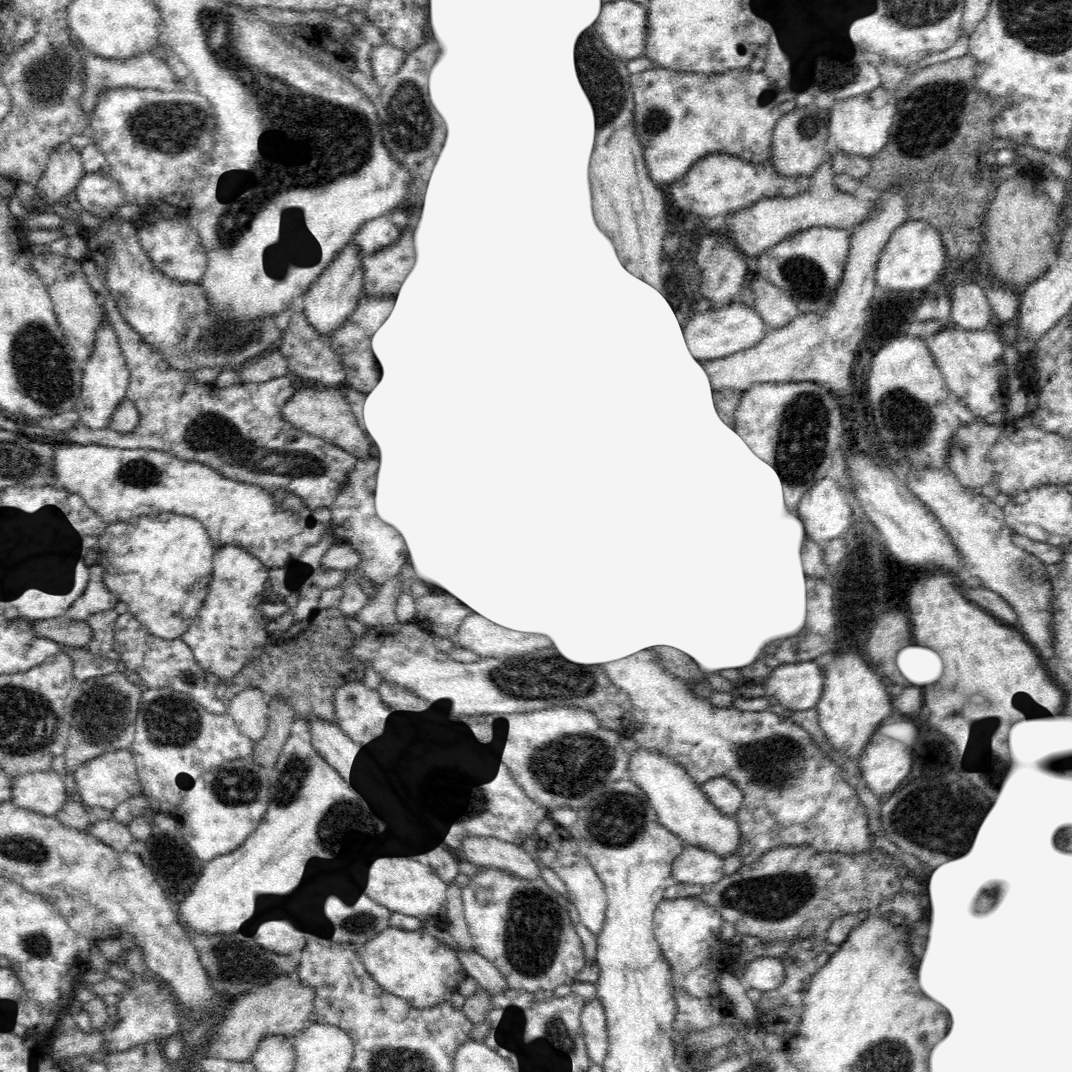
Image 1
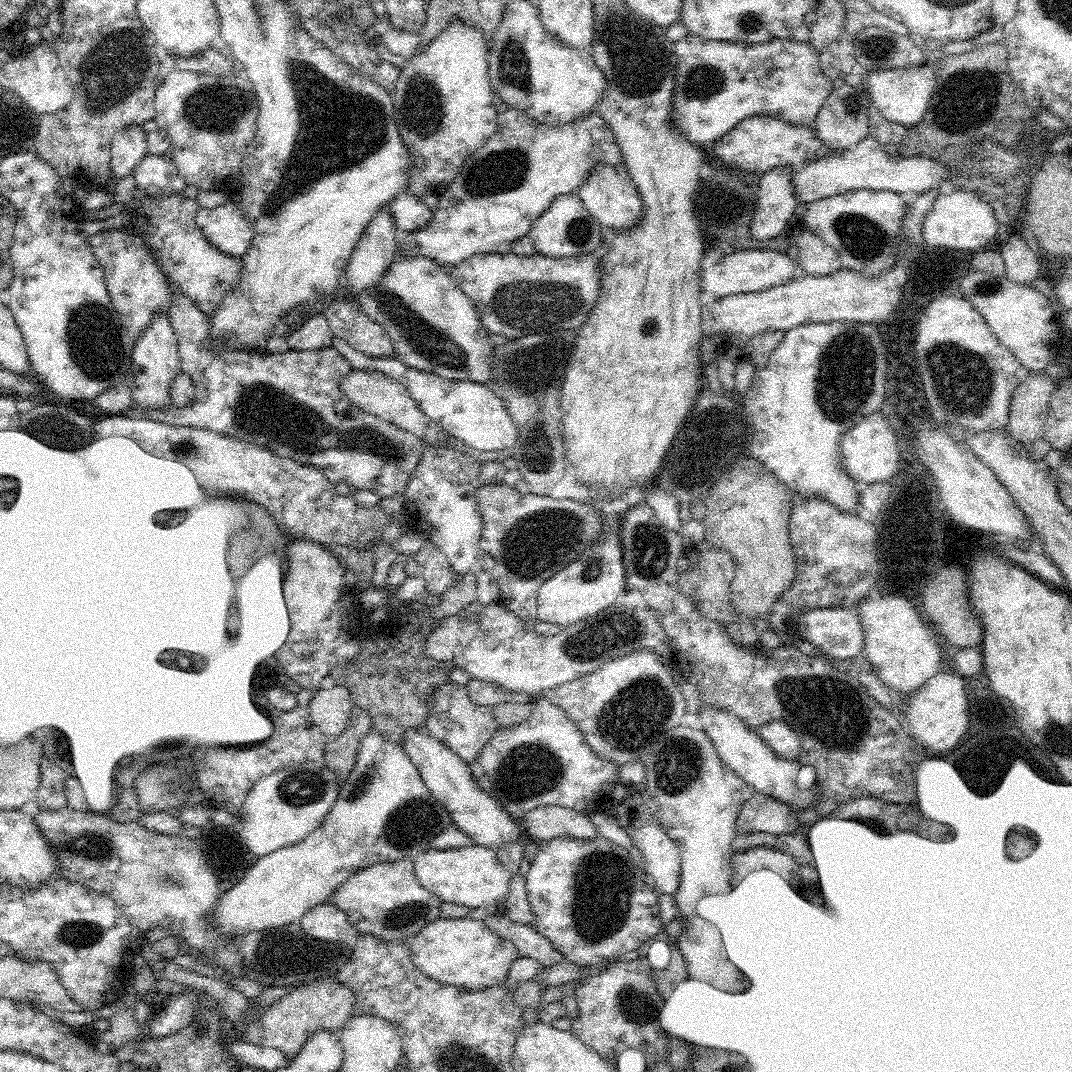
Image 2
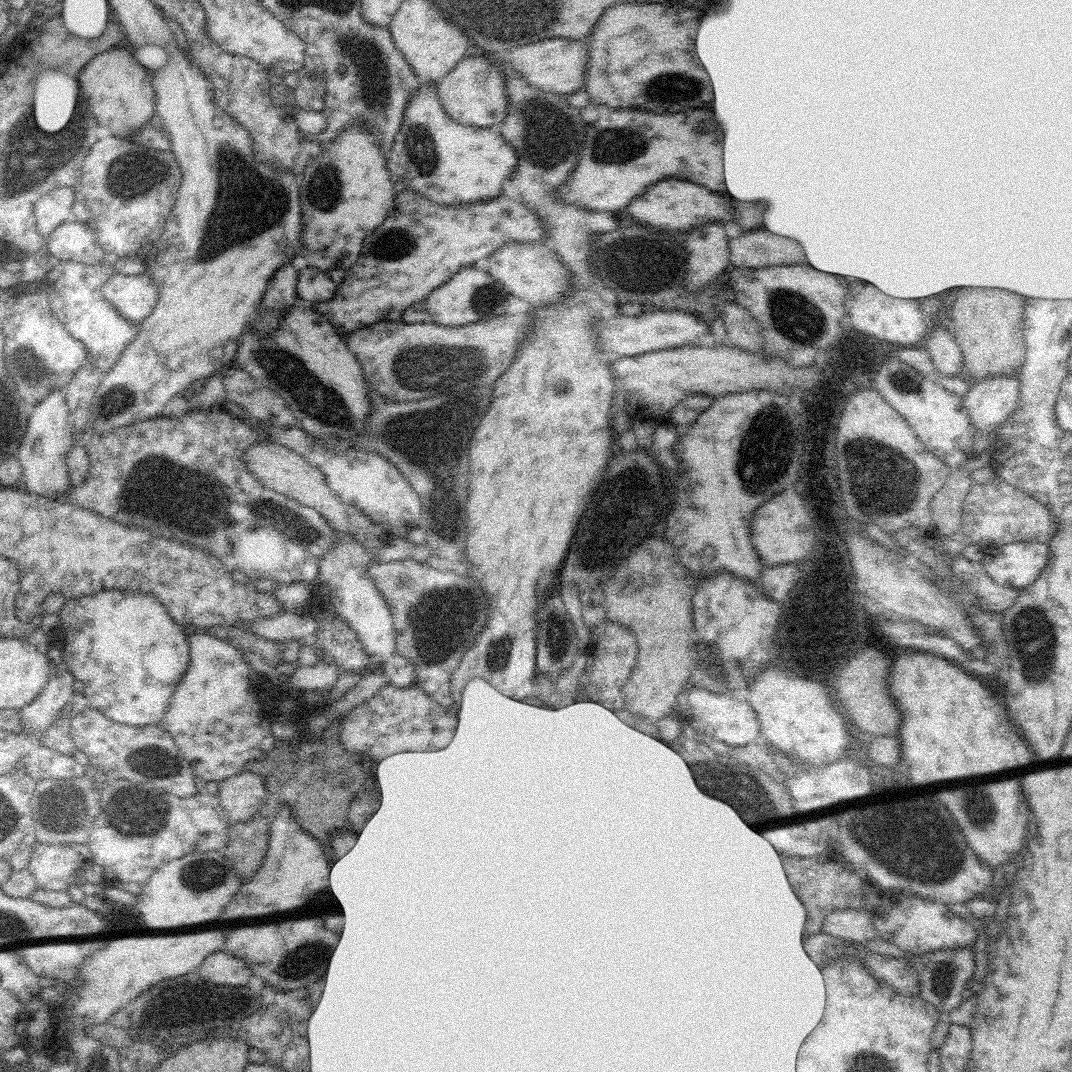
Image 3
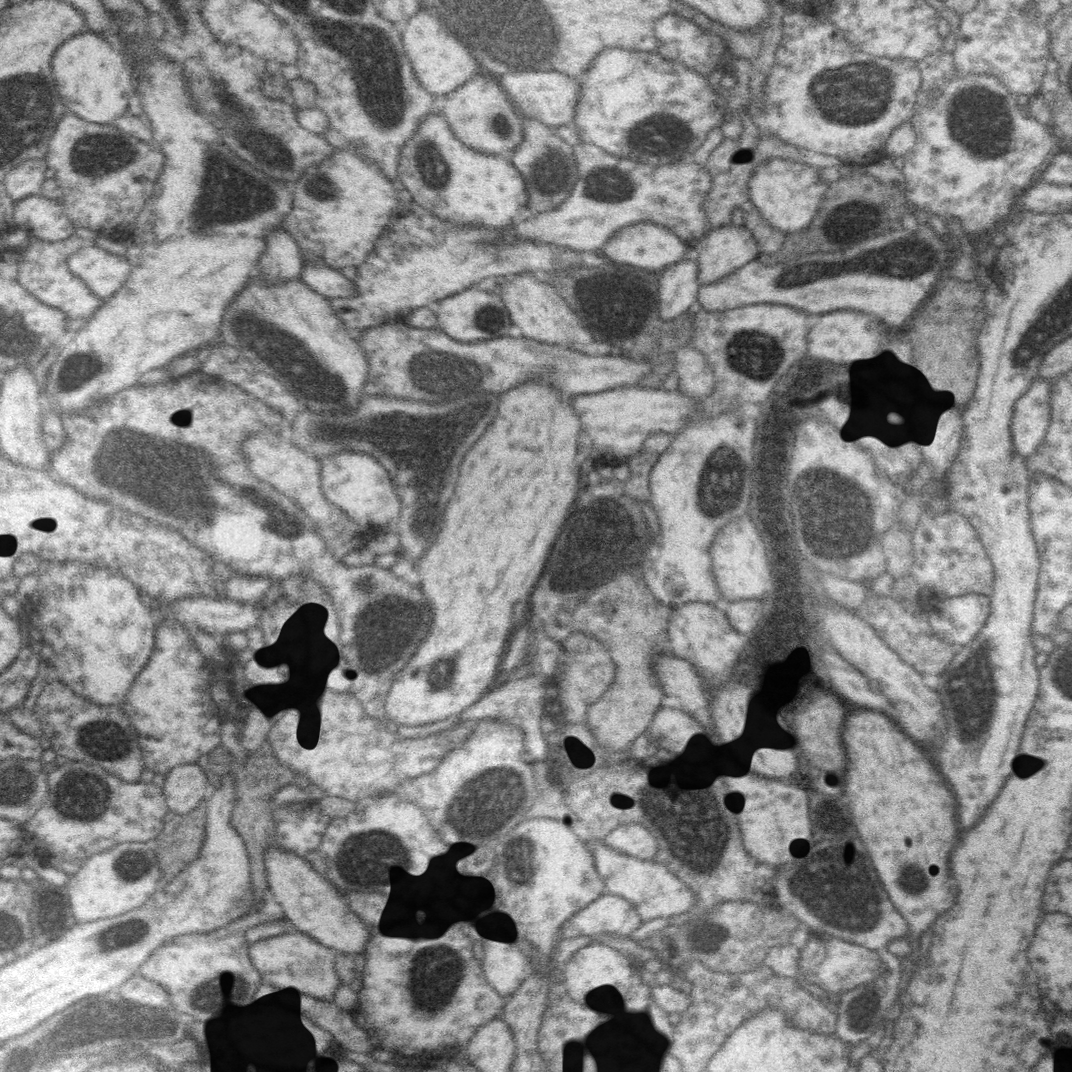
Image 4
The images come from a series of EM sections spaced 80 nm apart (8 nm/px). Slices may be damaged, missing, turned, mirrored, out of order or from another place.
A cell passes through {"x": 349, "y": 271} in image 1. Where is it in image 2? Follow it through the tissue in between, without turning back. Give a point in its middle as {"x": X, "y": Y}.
{"x": 377, "y": 248}

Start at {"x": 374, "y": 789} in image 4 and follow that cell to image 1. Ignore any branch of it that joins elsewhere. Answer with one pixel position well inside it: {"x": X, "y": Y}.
{"x": 401, "y": 654}

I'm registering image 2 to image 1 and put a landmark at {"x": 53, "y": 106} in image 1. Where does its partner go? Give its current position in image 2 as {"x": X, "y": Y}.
{"x": 119, "y": 96}

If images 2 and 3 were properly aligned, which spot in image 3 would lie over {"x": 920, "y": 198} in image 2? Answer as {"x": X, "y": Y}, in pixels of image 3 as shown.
{"x": 848, "y": 282}

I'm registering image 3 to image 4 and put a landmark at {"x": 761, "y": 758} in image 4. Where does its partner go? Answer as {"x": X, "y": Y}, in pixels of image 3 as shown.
{"x": 803, "y": 730}

